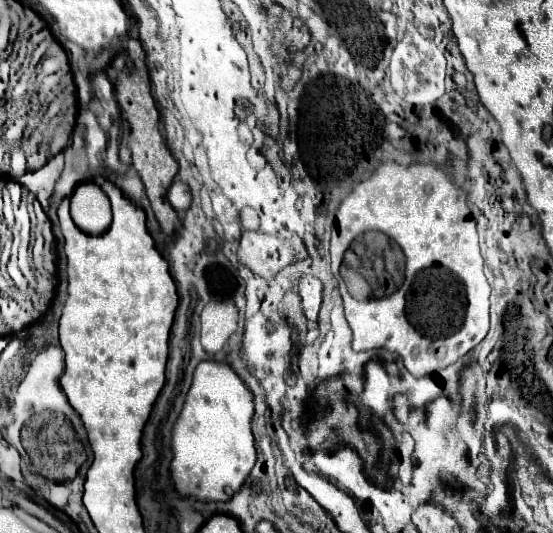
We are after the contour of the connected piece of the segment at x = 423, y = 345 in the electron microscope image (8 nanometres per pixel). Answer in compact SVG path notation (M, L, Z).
M398 163L380 165L372 177L356 185L356 189L342 201L336 213L330 241L332 273L336 277L340 277L344 249L348 249L348 245L368 229L380 229L380 233L388 233L388 237L392 237L400 249L404 249L408 265L404 285L392 293L392 297L384 297L380 301L356 301L348 289L344 289L344 281L340 281L344 313L354 333L352 347L354 351L388 349L402 357L406 369L414 377L430 377L464 357L486 337L490 327L490 285L482 271L476 223L466 207L466 193L454 187L450 177L432 163L412 163L410 167L402 167Z

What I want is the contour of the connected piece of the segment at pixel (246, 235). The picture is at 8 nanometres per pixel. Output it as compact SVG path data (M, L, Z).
M244 231L238 257L256 275L274 277L280 269L304 261L308 253L304 241L296 233L282 239L260 231Z

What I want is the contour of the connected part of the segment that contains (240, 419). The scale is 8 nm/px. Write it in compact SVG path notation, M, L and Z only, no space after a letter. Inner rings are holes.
M202 361L198 363L196 371L194 371L194 381L192 381L192 387L188 391L188 397L186 397L186 403L184 403L184 409L174 425L174 431L172 431L172 451L174 451L174 459L172 459L172 465L170 465L170 471L172 471L172 479L174 479L174 485L178 489L178 493L182 497L196 497L200 501L228 501L228 497L232 497L232 493L236 493L240 489L240 485L246 481L250 469L254 467L256 463L256 449L254 449L254 437L252 437L252 429L250 429L250 423L252 423L252 417L254 417L254 395L252 391L248 389L248 385L240 379L240 375L230 367L230 363L226 361Z

